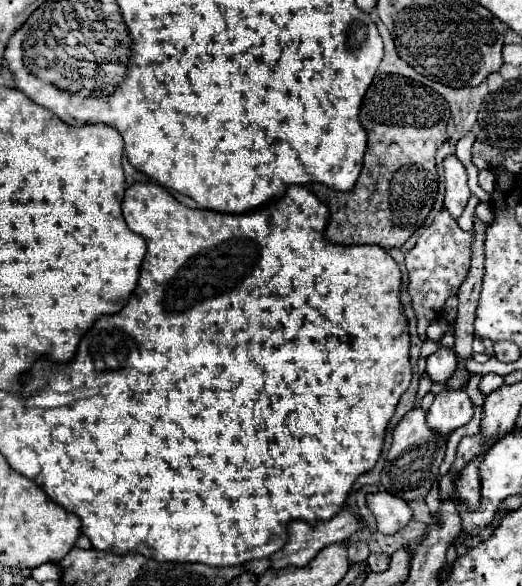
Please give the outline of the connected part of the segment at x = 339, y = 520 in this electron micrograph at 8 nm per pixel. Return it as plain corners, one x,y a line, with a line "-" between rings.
348,507
340,509
332,519
328,521
322,521
322,523
316,523
310,525
306,521
292,521
288,525
288,543
278,551
274,553
270,559
272,559
272,567
274,569
284,569
284,567
306,567
306,563
310,563
310,559
314,559
314,555
318,555
318,551
322,551
322,547
326,545
334,545
334,543
344,543
352,533
356,533
358,529
362,529
360,525
360,519
356,517
356,513
352,513

